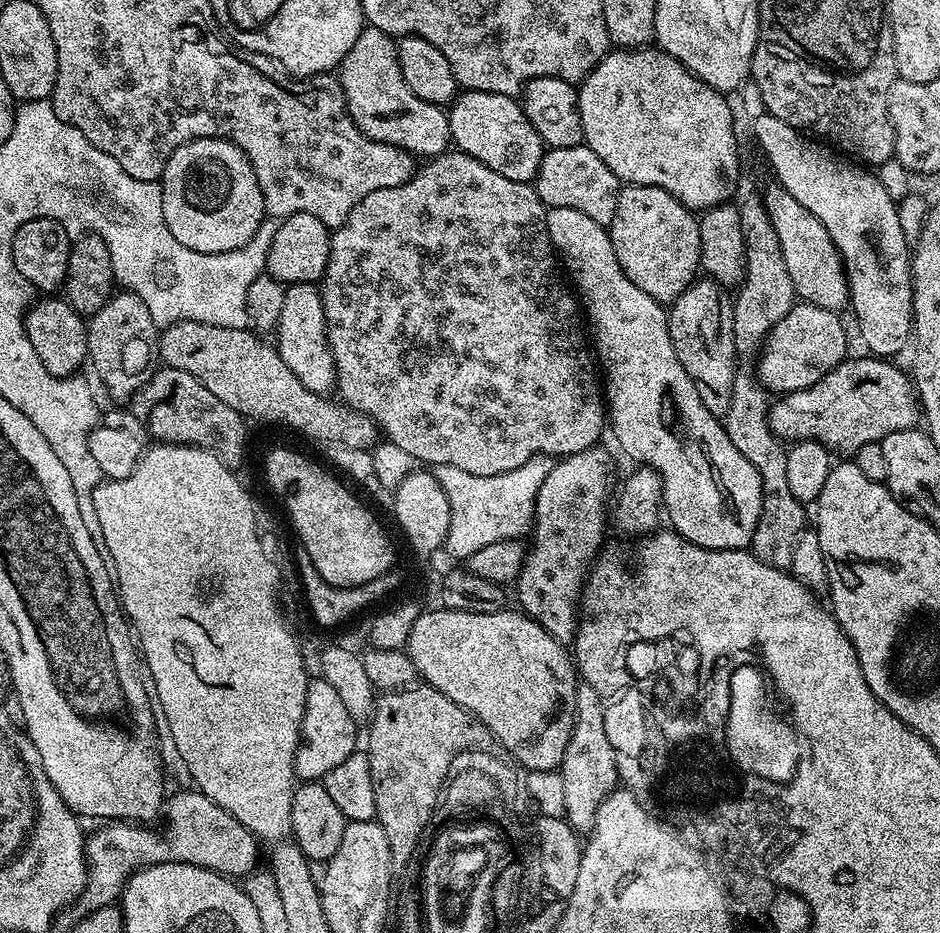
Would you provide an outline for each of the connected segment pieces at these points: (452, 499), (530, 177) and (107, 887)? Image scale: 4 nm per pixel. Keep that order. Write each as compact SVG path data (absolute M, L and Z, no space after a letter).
M532 456L522 466L518 466L514 470L509 472L503 472L497 476L475 476L469 472L463 472L458 470L458 466L446 466L445 464L439 465L435 469L434 475L438 483L442 486L442 490L446 494L446 498L450 502L450 530L448 531L448 537L444 540L444 548L446 552L449 552L452 556L460 556L460 558L466 558L470 554L474 554L474 550L482 550L482 546L490 546L494 542L502 542L503 540L514 540L523 537L523 532L527 533L529 529L533 527L534 517L536 515L536 499L538 498L538 490L542 486L542 482L546 482L546 474L550 474L553 461L546 456Z
M461 91L450 105L448 125L452 131L452 144L459 151L482 162L482 166L490 166L490 170L502 174L502 178L526 184L535 181L540 173L546 145L538 130L530 126L519 99L493 92Z
M199 790L192 792L176 792L167 797L166 813L168 812L168 829L159 836L152 826L141 826L136 822L108 822L96 833L89 835L84 842L84 859L88 866L88 883L78 897L80 912L87 914L99 908L109 907L112 900L121 895L124 885L135 872L141 868L147 868L150 864L197 864L199 868L208 868L212 872L218 872L221 876L229 878L243 878L257 867L256 847L258 841L252 832L238 818L234 818L222 806L215 804L206 794Z

